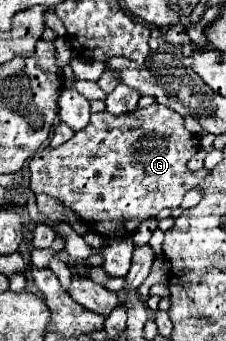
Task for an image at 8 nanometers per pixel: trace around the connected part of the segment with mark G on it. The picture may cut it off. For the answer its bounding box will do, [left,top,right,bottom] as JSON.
[29,103,209,239]

